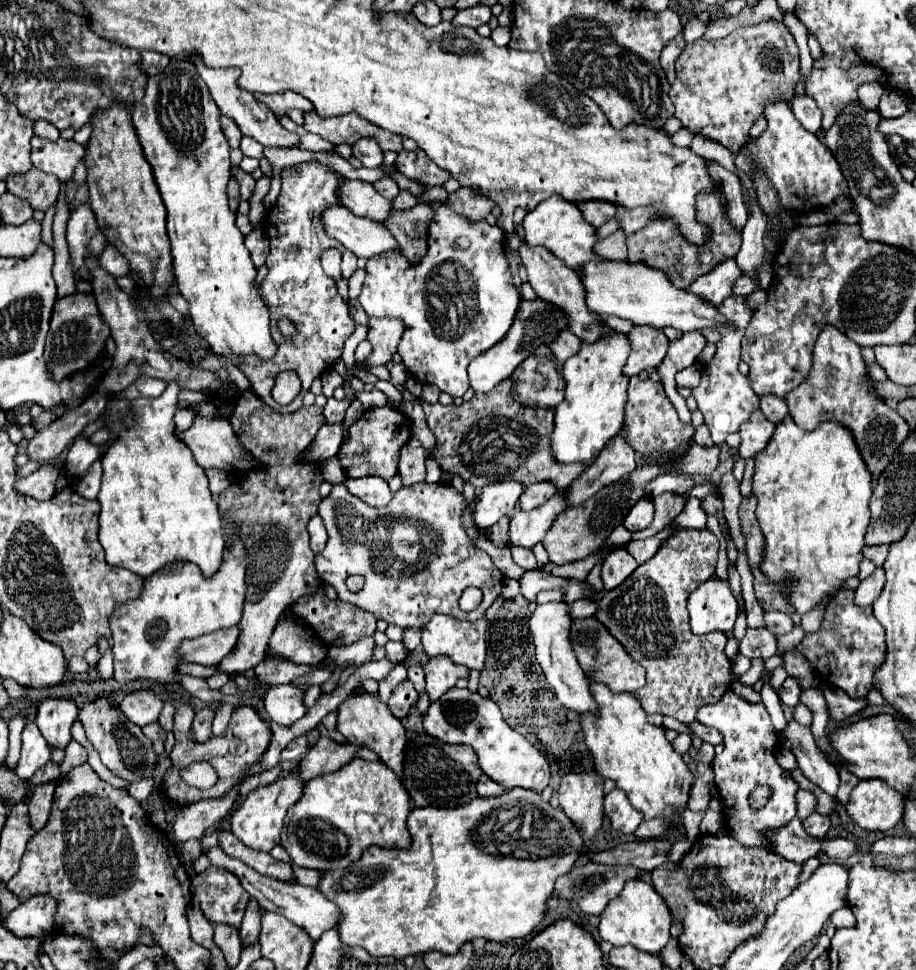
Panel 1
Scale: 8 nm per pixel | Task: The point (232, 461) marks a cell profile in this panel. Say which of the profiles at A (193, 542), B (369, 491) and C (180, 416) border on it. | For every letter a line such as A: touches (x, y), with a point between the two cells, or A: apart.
A: touches (188, 448)
B: apart
C: touches (188, 427)

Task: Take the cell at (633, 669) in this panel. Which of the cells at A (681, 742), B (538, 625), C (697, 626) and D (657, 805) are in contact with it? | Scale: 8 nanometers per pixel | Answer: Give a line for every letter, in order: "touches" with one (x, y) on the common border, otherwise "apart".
A: apart
B: touches (573, 653)
C: apart
D: touches (609, 688)

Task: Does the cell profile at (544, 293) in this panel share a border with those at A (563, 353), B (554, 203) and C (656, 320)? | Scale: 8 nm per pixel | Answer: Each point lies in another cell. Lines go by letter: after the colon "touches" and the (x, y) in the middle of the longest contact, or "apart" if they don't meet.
A: touches (575, 335)
B: touches (552, 255)
C: touches (585, 296)

